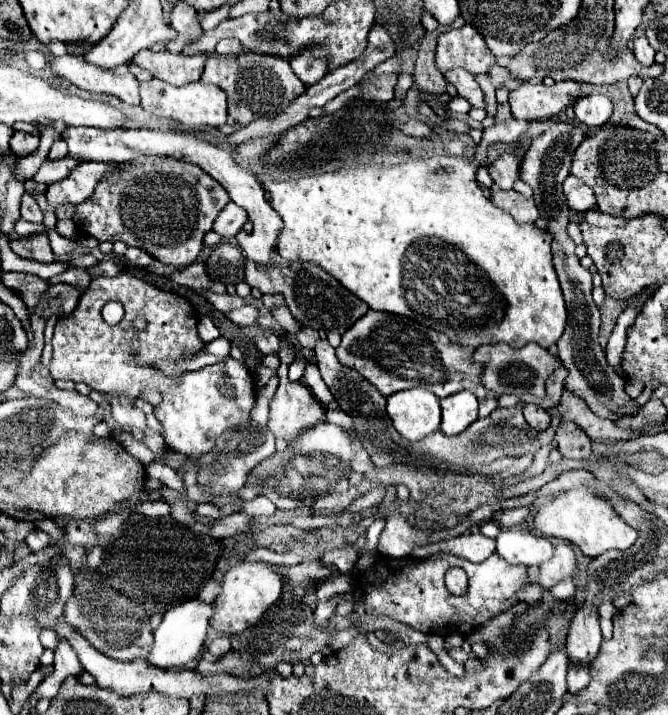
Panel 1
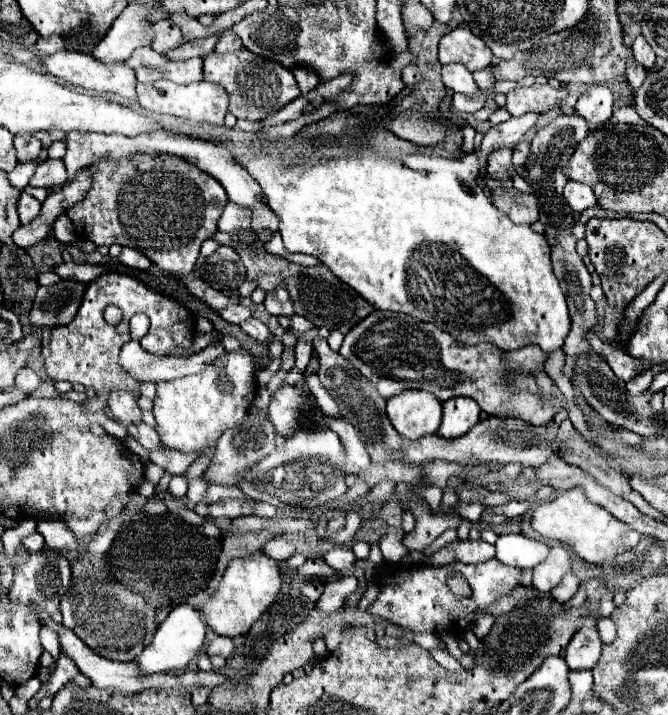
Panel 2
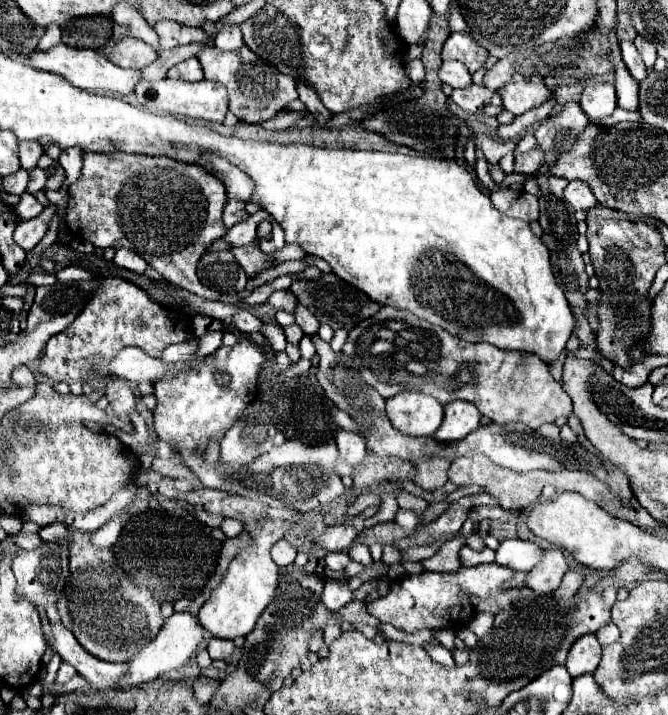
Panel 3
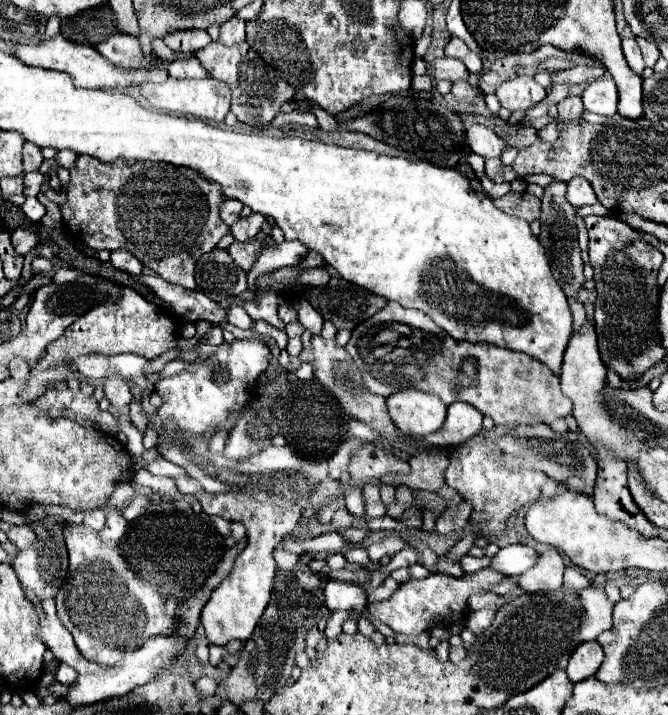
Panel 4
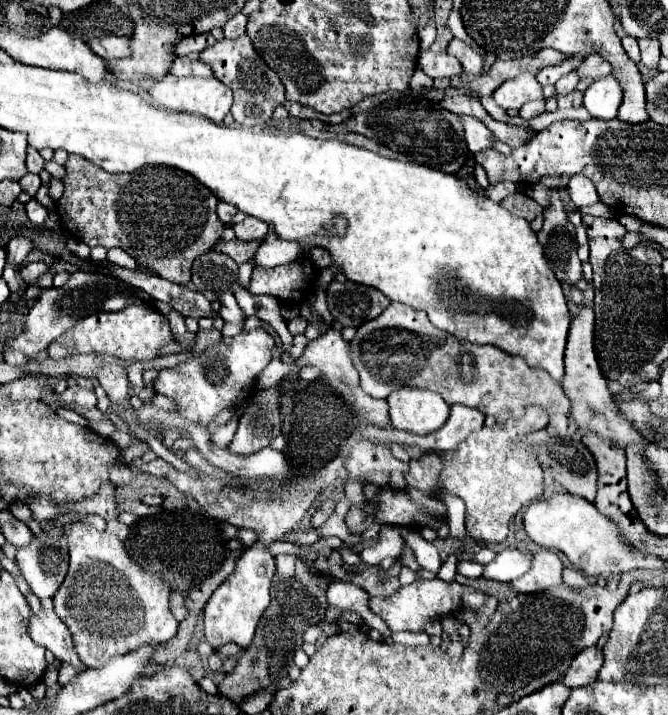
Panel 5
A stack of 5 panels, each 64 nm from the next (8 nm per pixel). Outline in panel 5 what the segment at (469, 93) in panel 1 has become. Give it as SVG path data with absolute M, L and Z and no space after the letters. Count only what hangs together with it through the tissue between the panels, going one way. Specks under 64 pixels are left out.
M426 50L418 56L418 66L430 76L430 78L452 78L462 74L462 64L458 58L450 54L436 54L432 50Z

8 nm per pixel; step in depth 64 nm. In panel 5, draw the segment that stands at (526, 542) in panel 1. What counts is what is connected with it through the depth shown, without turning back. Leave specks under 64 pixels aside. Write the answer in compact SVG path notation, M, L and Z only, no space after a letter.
M508 548L496 554L496 558L486 564L486 572L482 574L488 580L498 580L498 582L512 582L520 578L528 568L532 566L532 554L518 550L518 548Z

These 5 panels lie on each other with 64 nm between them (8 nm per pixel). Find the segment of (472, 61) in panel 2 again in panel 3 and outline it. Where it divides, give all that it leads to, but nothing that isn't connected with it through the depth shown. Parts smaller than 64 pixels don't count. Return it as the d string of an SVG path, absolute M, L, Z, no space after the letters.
M452 32L442 46L442 60L458 60L466 64L470 72L476 72L484 66L488 58L488 50L482 48L470 34Z

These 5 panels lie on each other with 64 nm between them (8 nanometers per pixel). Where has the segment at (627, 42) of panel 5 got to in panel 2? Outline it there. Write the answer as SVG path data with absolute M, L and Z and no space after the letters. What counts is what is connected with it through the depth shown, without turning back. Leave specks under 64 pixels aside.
M630 64L628 72L626 72L626 80L628 80L630 88L634 88L634 92L642 86L644 78L646 78L646 70L642 66L638 66L638 64Z

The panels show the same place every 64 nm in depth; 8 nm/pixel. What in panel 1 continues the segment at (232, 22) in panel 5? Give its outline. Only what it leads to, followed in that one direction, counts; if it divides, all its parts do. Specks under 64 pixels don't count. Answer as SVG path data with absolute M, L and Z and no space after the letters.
M224 38L216 44L216 52L218 54L236 54L240 50L240 42L234 38Z

